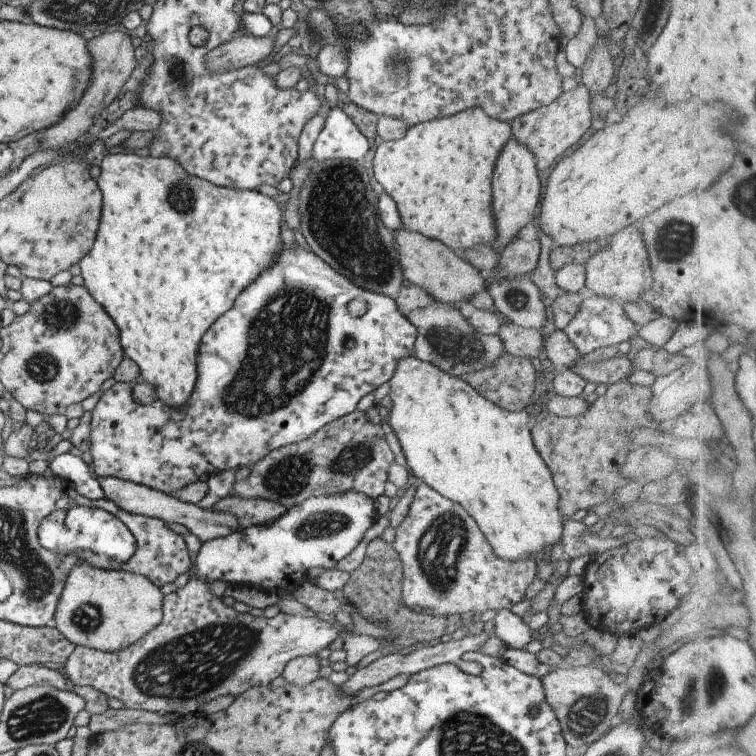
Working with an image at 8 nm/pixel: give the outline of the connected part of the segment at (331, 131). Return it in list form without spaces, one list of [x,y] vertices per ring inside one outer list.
[[[331,108],[325,124],[313,144],[311,158],[315,162],[360,162],[369,150],[367,138],[339,108]]]

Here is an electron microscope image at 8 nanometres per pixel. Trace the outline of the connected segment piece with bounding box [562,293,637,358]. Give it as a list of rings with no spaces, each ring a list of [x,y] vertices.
[[[586,293],[584,300],[581,300],[581,304],[575,312],[575,316],[562,329],[562,332],[577,350],[579,358],[589,354],[589,352],[619,345],[626,340],[630,340],[637,335],[636,331],[637,328],[625,316],[621,304],[614,299],[592,293]]]

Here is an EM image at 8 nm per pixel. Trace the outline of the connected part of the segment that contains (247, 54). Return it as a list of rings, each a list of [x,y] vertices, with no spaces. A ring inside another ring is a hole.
[[[239,33],[229,42],[206,54],[207,68],[211,72],[222,68],[241,68],[249,64],[263,62],[274,47],[274,39],[269,36],[249,36]]]

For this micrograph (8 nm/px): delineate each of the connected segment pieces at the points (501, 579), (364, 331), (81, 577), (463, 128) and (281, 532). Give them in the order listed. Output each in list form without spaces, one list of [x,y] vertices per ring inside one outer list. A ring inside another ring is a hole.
[[[423,482],[417,483],[407,514],[395,529],[395,540],[391,546],[402,567],[403,580],[399,594],[401,608],[429,613],[435,617],[443,615],[455,619],[456,616],[480,616],[486,610],[508,610],[523,600],[523,594],[536,573],[537,565],[531,558],[521,558],[517,562],[495,558],[489,542],[479,532],[469,514],[457,502],[444,498]]]
[[[283,246],[283,250],[281,250],[279,258],[275,258],[273,266],[269,270],[265,270],[263,274],[259,274],[259,278],[255,278],[255,282],[251,282],[251,286],[243,288],[239,298],[235,298],[233,306],[211,326],[207,334],[203,336],[203,340],[199,342],[201,344],[199,354],[195,356],[197,380],[195,380],[195,388],[191,392],[190,404],[187,407],[183,406],[183,410],[179,410],[179,408],[175,410],[175,408],[165,406],[157,399],[149,404],[139,404],[131,396],[133,384],[129,382],[115,382],[109,390],[105,390],[101,394],[95,406],[89,411],[89,450],[87,450],[87,454],[91,458],[89,468],[96,478],[117,478],[117,480],[133,482],[133,484],[147,486],[147,488],[163,493],[183,488],[186,484],[204,479],[209,474],[217,475],[227,469],[239,469],[241,466],[249,469],[269,452],[289,444],[302,442],[319,428],[326,426],[327,422],[334,422],[335,418],[354,412],[360,398],[371,392],[374,393],[379,387],[385,387],[395,372],[397,362],[405,356],[412,355],[416,337],[415,328],[397,312],[393,299],[355,286],[345,276],[331,268],[329,264],[301,246]],[[353,299],[366,303],[365,313],[357,318],[351,317],[347,310],[347,303]],[[345,340],[352,340],[353,346],[351,348],[345,347]]]
[[[79,562],[69,568],[52,626],[74,646],[117,652],[131,646],[161,620],[163,595],[143,576],[125,570],[103,570]]]
[[[478,107],[461,110],[449,118],[423,122],[403,129],[402,138],[381,142],[373,153],[373,178],[399,212],[401,224],[409,232],[439,241],[449,250],[460,253],[471,246],[491,244],[497,234],[491,210],[491,172],[501,148],[511,137],[510,124],[487,116]]]
[[[343,492],[343,494],[331,494],[327,496],[315,496],[307,498],[303,502],[287,509],[279,519],[267,525],[249,526],[235,530],[227,536],[213,538],[201,542],[192,567],[189,564],[187,574],[190,578],[195,572],[198,579],[211,584],[213,581],[224,581],[228,586],[239,588],[258,589],[265,593],[277,594],[277,591],[295,592],[297,584],[308,580],[309,570],[333,569],[336,563],[357,546],[369,526],[377,520],[378,513],[373,507],[373,501],[365,494],[357,492]]]

